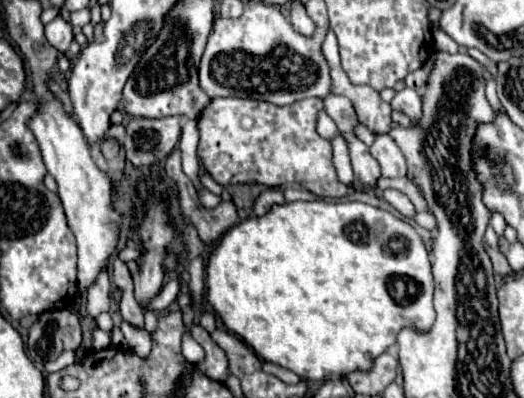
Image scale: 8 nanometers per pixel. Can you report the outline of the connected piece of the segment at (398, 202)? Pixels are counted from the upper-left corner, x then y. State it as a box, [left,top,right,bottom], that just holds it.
[383,189,415,217]

